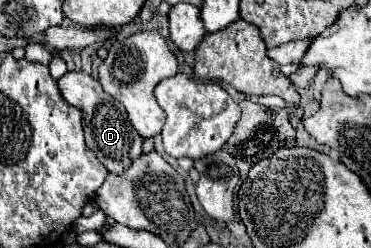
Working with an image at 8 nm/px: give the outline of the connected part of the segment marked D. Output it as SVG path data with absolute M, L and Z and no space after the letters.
M69 71L59 79L59 89L61 95L65 97L67 103L71 103L73 107L81 109L83 113L83 129L85 129L85 143L87 147L97 155L97 159L115 173L123 173L131 161L141 153L141 135L135 131L135 127L129 123L127 113L123 111L121 103L115 103L115 99L111 99L111 95L107 95L101 87L101 83L83 73L83 71Z

